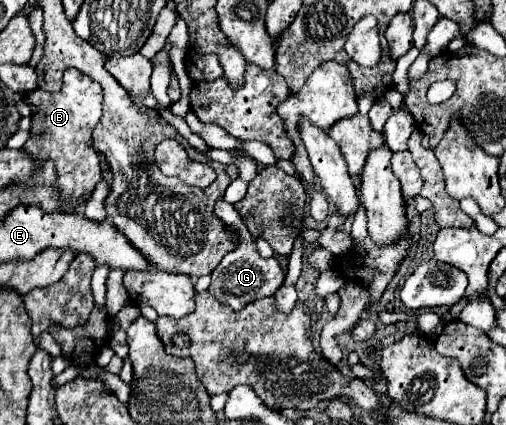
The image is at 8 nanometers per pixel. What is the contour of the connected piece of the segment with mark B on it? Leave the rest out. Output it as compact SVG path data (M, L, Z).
M69 68L63 74L61 92L49 94L45 90L33 90L29 94L25 92L23 100L31 104L29 140L25 142L23 152L31 154L37 168L41 168L43 162L55 164L55 170L57 170L55 184L57 184L57 190L61 192L61 208L65 212L75 212L75 210L79 212L81 208L85 208L87 198L93 194L95 184L101 178L99 158L91 138L93 128L101 118L101 100L103 100L101 86L93 78L85 76L83 72Z

